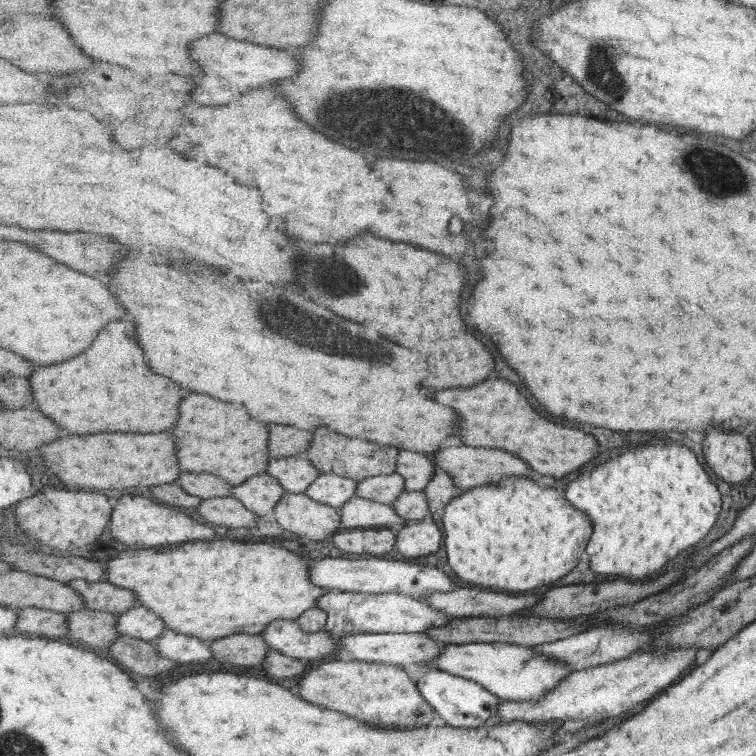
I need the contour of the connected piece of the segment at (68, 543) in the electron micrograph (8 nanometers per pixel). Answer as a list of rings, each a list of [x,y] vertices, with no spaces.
[[[49,488],[39,496],[23,500],[17,506],[19,528],[27,537],[53,549],[53,553],[85,554],[86,547],[105,532],[111,522],[111,504],[107,496],[99,492],[85,492],[82,489],[57,490]]]

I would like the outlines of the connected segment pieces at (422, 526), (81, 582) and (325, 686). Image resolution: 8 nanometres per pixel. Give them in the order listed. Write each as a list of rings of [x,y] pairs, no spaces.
[[[431,514],[427,517],[408,522],[396,536],[396,547],[403,556],[429,556],[439,550],[443,542],[443,534],[439,526],[433,522]]]
[[[75,579],[68,583],[83,595],[87,609],[115,613],[117,616],[143,606],[138,601],[135,591],[126,589],[109,580],[91,583],[85,579]]]
[[[359,659],[344,662],[336,660],[323,662],[316,669],[303,676],[298,684],[299,696],[325,708],[351,714],[379,726],[427,726],[433,720],[433,705],[419,690],[415,682],[401,665],[367,662]]]

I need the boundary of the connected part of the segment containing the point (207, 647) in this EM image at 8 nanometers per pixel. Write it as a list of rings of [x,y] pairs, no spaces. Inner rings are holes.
[[[167,630],[157,641],[153,642],[157,651],[173,661],[179,662],[211,662],[215,659],[211,642]]]

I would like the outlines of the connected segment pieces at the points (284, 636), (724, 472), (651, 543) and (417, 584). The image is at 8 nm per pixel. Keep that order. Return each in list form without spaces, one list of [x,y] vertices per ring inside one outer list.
[[[276,621],[275,624],[271,624],[271,626],[267,628],[267,632],[262,635],[265,641],[269,643],[270,648],[281,651],[285,656],[301,659],[304,662],[329,658],[329,656],[341,652],[337,638],[335,638],[330,631],[310,634],[302,630],[296,621]]]
[[[719,426],[707,428],[707,438],[703,442],[703,452],[708,466],[719,475],[727,484],[741,483],[749,479],[753,473],[753,455],[751,455],[751,444],[743,434],[737,432],[723,432]]]
[[[683,444],[631,448],[621,456],[583,468],[577,473],[577,479],[568,483],[563,494],[595,522],[595,536],[586,550],[591,570],[625,580],[653,574],[685,550],[693,551],[719,520],[722,503],[717,485],[697,460],[697,454]]]
[[[335,556],[323,558],[320,561],[312,561],[311,578],[313,583],[327,590],[338,589],[345,592],[363,592],[369,594],[399,593],[412,597],[422,598],[431,592],[453,592],[457,590],[455,582],[451,580],[449,574],[441,568],[431,568],[431,566],[419,566],[411,562],[401,562],[401,560],[387,560],[381,557],[369,559],[346,559],[345,556]]]

